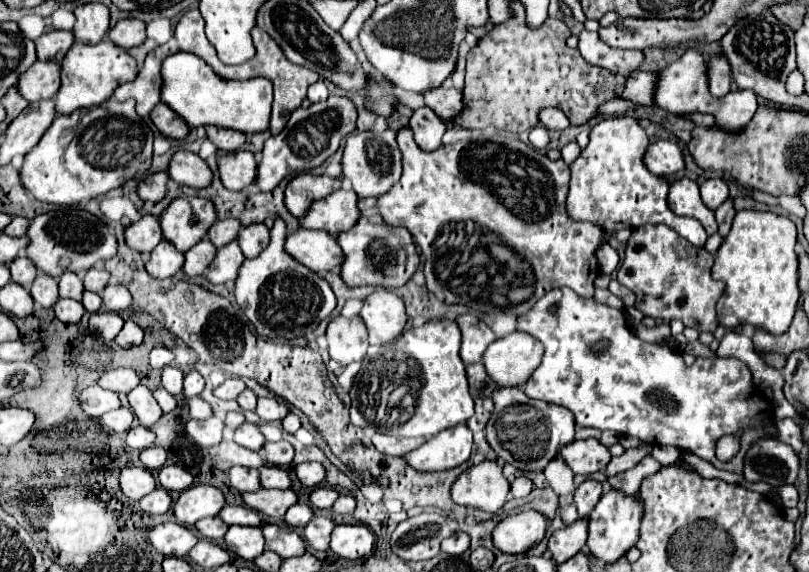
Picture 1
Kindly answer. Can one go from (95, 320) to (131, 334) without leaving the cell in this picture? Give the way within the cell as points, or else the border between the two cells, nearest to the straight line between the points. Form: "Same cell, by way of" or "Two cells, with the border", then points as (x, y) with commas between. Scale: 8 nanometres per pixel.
Two cells, with the border (113, 344), (113, 341), (117, 337), (117, 334), (120, 334), (121, 330), (123, 329), (125, 318)

